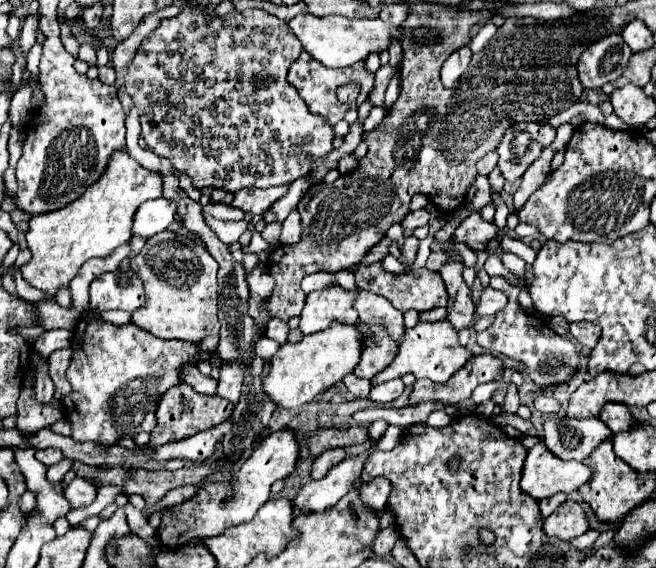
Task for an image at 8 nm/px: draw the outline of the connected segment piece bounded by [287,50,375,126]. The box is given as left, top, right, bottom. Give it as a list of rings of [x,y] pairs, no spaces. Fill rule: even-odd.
[[[303,50],[303,52],[299,54],[299,58],[291,64],[287,82],[289,82],[291,86],[295,86],[295,90],[297,90],[299,96],[307,102],[307,106],[309,106],[309,110],[311,110],[313,114],[325,118],[325,122],[329,122],[329,124],[333,126],[335,122],[343,120],[343,116],[345,116],[345,112],[347,112],[349,108],[353,108],[353,106],[357,108],[355,102],[353,102],[353,104],[343,104],[343,102],[339,102],[339,98],[337,98],[337,88],[339,88],[339,86],[345,86],[345,84],[349,84],[349,82],[355,82],[355,84],[361,86],[361,94],[359,94],[359,96],[363,96],[363,98],[367,100],[367,96],[369,96],[369,92],[371,92],[371,88],[373,88],[373,78],[375,78],[375,76],[369,74],[369,72],[363,68],[363,64],[353,64],[353,66],[349,66],[349,68],[327,68],[327,66],[319,64],[317,60],[311,60],[311,56]]]

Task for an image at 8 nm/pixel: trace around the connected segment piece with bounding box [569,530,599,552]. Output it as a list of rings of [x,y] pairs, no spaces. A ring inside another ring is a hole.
[[[587,530],[583,536],[577,536],[575,540],[569,540],[569,544],[575,548],[575,550],[587,550],[587,548],[591,548],[591,544],[595,542],[599,538],[599,532],[595,532],[595,530]]]

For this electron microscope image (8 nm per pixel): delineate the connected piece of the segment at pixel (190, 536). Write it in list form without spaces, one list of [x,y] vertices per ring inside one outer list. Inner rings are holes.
[[[279,430],[269,434],[243,462],[239,472],[229,482],[211,482],[197,490],[197,494],[183,504],[161,510],[161,524],[157,536],[163,548],[179,548],[199,538],[217,536],[233,524],[243,524],[255,516],[261,504],[269,498],[269,488],[275,480],[287,478],[297,464],[299,446],[291,430]]]

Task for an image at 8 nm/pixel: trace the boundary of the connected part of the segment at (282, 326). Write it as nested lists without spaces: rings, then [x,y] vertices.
[[[275,318],[275,320],[271,320],[271,324],[267,324],[265,336],[269,336],[271,340],[275,340],[275,342],[279,342],[279,344],[285,344],[285,342],[287,342],[287,332],[289,332],[287,322]]]

